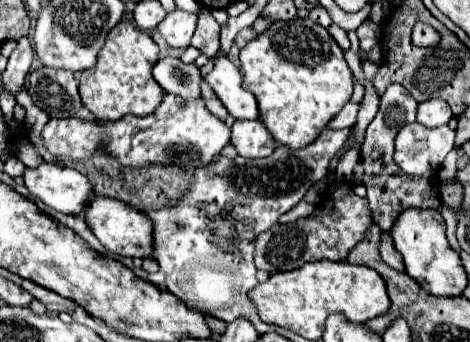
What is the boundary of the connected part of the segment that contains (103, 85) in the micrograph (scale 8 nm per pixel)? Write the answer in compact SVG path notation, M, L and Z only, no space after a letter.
M119 22L109 32L109 38L99 54L97 64L81 72L79 94L83 106L101 122L115 122L127 114L151 114L163 100L163 90L151 76L151 68L157 58L159 46L151 40L147 32L141 32L131 22Z

